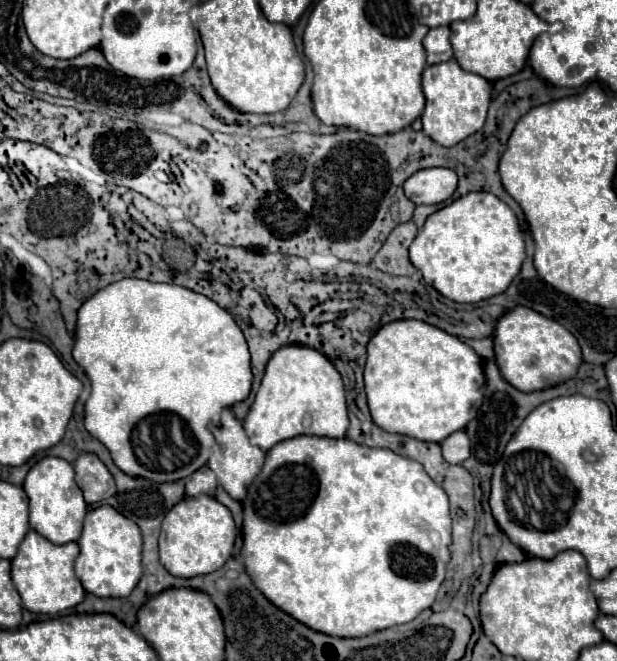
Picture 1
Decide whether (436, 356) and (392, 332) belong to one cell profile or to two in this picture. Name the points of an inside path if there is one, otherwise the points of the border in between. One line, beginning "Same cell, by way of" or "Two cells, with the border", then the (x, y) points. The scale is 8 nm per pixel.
Same cell, by way of (410, 350)

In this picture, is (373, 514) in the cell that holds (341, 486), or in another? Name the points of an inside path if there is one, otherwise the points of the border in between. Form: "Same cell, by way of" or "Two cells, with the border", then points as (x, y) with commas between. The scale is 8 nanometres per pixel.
Same cell, by way of (363, 487)

